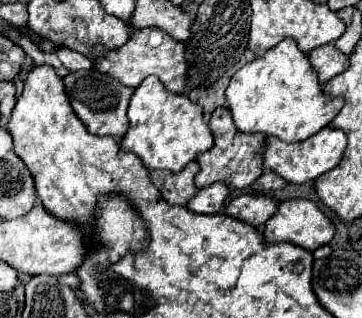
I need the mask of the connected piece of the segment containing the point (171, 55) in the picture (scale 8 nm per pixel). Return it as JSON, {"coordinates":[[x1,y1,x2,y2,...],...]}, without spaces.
{"coordinates":[[155,27,139,29,129,37,129,41,121,49,109,51,109,55,95,57,93,61,101,73,119,79,127,87,139,87,145,77,157,75,169,91,173,93,189,91,189,63,185,63,185,45]]}

